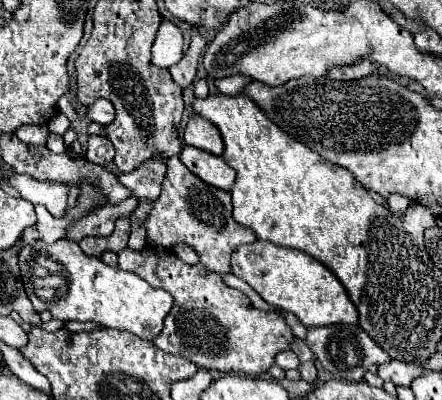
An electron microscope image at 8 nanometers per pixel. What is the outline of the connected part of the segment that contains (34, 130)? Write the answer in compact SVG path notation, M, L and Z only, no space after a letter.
M28 124L24 128L18 128L16 136L26 144L44 146L46 144L46 136L48 136L48 128L44 124Z

